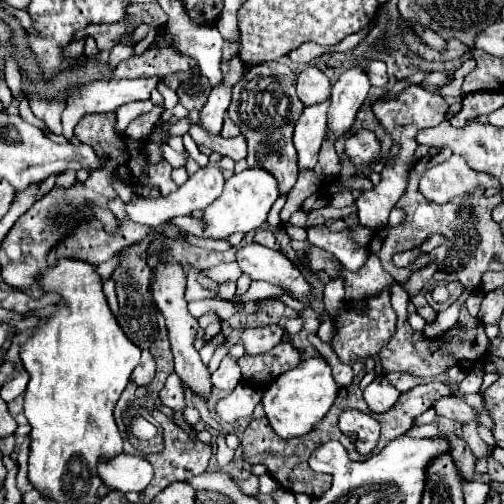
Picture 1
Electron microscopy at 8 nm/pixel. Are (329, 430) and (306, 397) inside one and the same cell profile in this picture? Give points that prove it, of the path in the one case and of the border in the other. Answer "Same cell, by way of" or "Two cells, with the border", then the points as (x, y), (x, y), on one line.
Two cells, with the border (300, 437), (311, 433), (313, 427), (323, 421), (324, 416), (327, 416), (328, 410), (331, 410), (338, 394)

